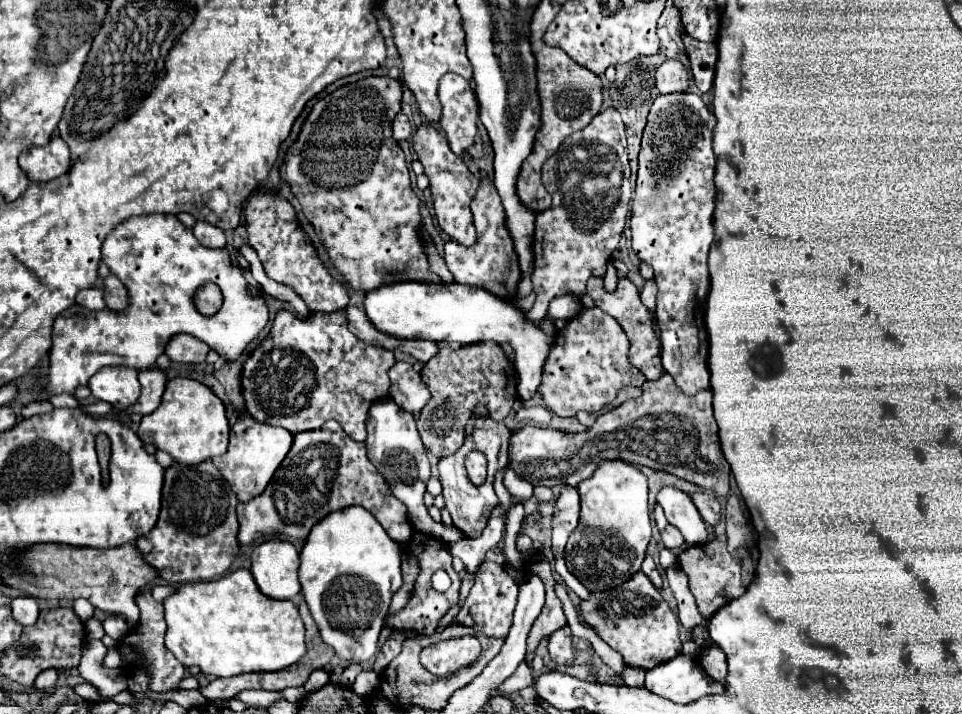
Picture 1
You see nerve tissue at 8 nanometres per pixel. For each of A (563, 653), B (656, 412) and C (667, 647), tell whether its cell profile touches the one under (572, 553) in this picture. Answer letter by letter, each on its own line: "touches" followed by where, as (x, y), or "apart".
A: apart
B: touches (605, 460)
C: touches (616, 586)

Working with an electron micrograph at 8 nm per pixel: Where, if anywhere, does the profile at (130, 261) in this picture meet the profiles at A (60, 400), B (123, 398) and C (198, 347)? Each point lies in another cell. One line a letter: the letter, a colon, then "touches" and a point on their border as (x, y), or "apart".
A: touches (62, 393)
B: touches (112, 366)
C: touches (188, 334)

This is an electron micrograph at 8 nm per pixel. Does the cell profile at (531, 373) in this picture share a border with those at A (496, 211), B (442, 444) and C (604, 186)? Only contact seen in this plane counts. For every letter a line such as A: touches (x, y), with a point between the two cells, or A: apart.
A: touches (484, 290)
B: touches (478, 342)
C: touches (529, 319)

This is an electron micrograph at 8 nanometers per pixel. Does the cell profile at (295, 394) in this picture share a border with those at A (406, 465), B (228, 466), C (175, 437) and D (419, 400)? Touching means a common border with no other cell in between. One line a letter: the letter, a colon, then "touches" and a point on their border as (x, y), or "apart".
A: touches (367, 416)
B: touches (269, 423)
C: apart
D: touches (389, 378)

